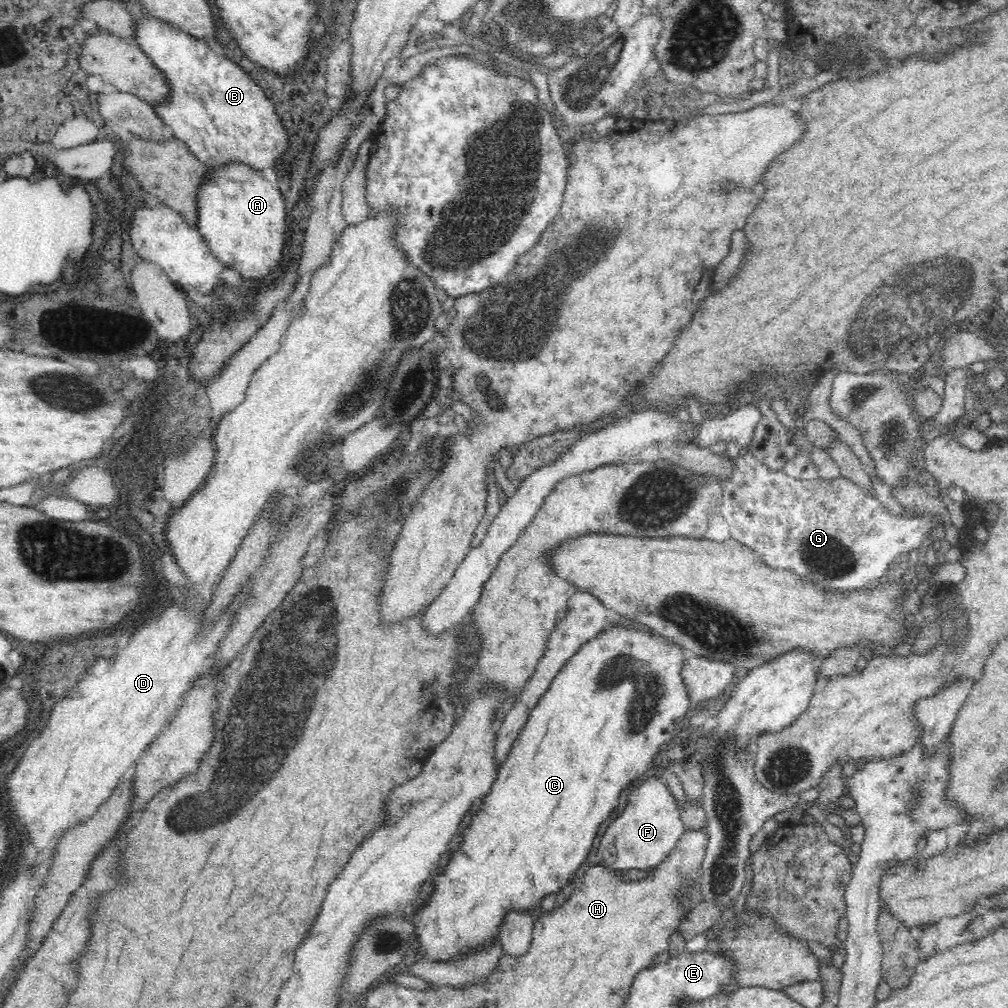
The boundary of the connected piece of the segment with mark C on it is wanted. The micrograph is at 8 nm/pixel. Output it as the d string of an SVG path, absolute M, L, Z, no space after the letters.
M624 624L616 626L606 625L592 640L584 642L580 650L571 656L554 677L548 691L542 696L536 708L532 710L524 728L516 737L508 756L503 760L498 769L496 780L492 783L488 794L483 801L478 813L470 824L463 830L463 840L456 851L449 853L444 860L447 864L441 875L434 878L433 893L423 907L420 907L413 918L413 928L420 942L418 956L428 958L434 962L448 962L462 959L464 954L473 954L486 946L492 946L499 938L500 926L504 916L510 910L525 910L536 915L540 911L540 902L548 894L561 894L568 882L582 863L588 858L590 848L594 846L596 834L600 825L612 814L618 806L620 794L628 788L639 776L644 776L646 770L653 766L653 760L660 750L660 746L682 737L685 734L683 719L691 707L690 697L682 679L681 670L685 658L683 648L669 641L661 634L648 634L645 630L629 628Z

